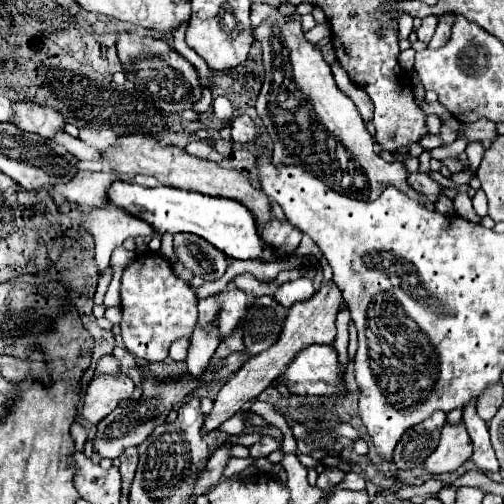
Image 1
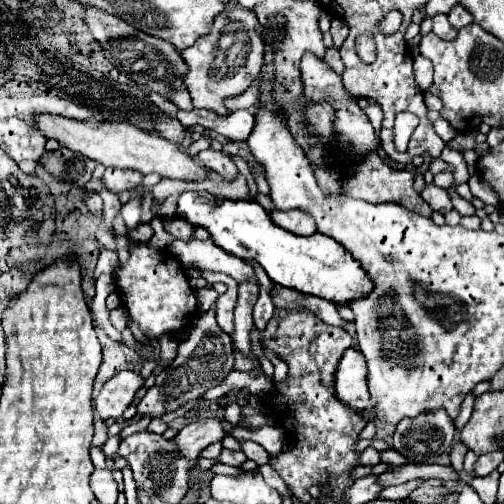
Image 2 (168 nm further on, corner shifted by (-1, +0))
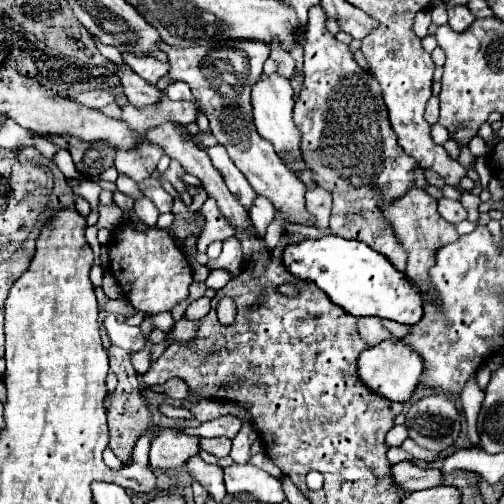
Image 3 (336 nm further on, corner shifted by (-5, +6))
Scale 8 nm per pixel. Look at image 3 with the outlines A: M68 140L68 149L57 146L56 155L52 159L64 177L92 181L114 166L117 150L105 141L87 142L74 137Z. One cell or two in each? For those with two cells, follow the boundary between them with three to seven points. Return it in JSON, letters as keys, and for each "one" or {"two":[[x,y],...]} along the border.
{"A":{"two":[[68,148],[74,166],[92,178]]}}

